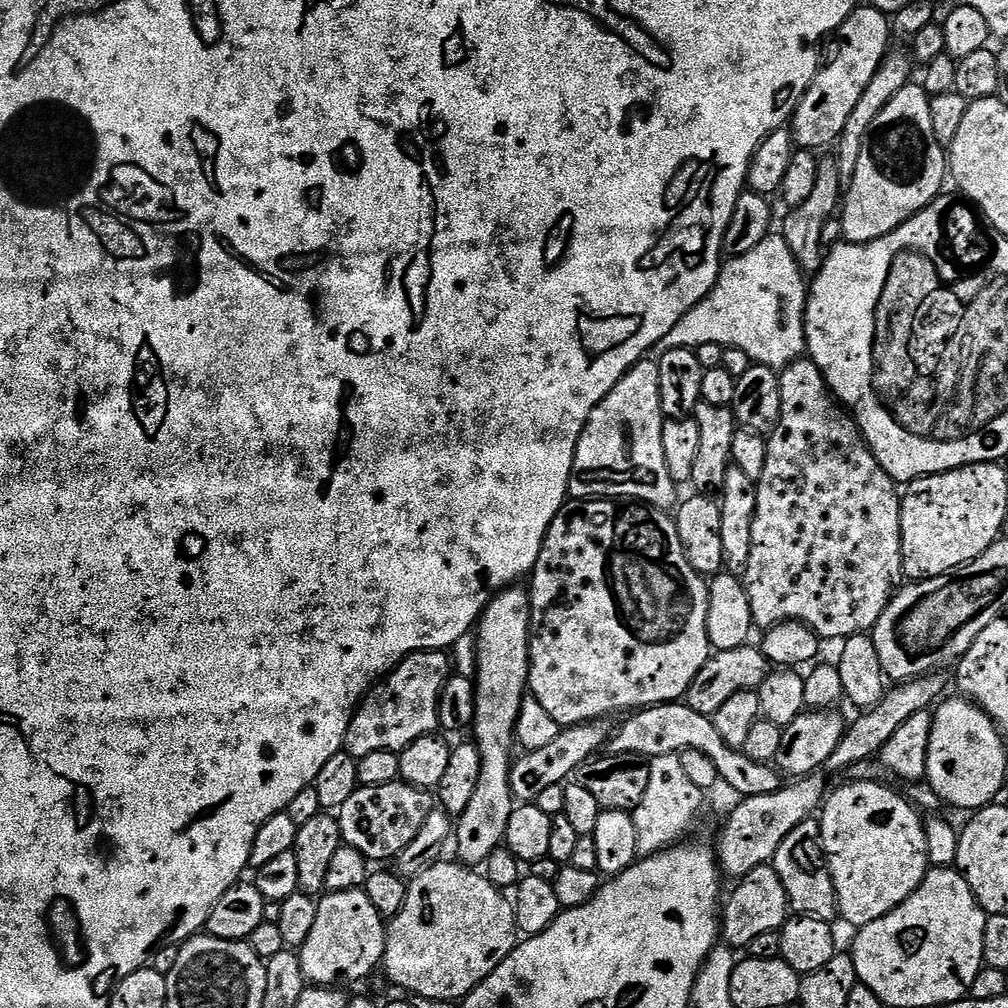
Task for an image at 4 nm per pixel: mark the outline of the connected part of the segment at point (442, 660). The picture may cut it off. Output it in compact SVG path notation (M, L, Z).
M437 650L434 652L415 652L405 656L404 661L397 664L391 672L376 681L361 700L356 712L352 715L350 726L346 730L343 751L349 752L355 760L366 758L366 754L374 754L378 750L403 752L410 742L414 742L423 736L433 735L440 728L438 718L438 702L440 692L444 689L450 675L450 656L447 651Z

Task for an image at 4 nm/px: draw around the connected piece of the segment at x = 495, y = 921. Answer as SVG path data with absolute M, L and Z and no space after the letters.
M435 862L429 864L427 868L422 869L416 875L411 877L408 893L406 894L406 902L402 906L402 910L397 916L391 917L390 923L386 928L386 939L384 941L384 958L382 961L383 971L388 971L388 976L400 988L405 988L408 994L412 996L421 996L422 998L434 1000L448 1000L459 1002L465 996L469 996L471 992L479 986L482 981L489 976L490 973L497 968L502 961L504 961L509 954L512 953L513 948L518 943L518 929L516 926L516 915L512 909L513 901L508 900L501 889L495 888L488 880L487 875L480 876L475 867L459 862L453 864L442 864L443 862Z

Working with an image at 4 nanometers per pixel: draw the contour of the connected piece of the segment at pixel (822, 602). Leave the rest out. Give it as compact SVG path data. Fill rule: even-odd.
M801 358L779 373L780 393L782 394L782 414L780 425L774 429L771 436L767 437L768 449L766 450L766 466L762 468L762 478L756 481L758 490L758 506L754 510L754 535L750 537L750 562L746 566L744 575L744 589L750 598L750 610L752 611L752 623L757 629L767 630L783 620L797 620L812 629L821 641L836 640L843 642L849 636L871 633L876 627L878 618L886 610L886 606L892 601L897 591L896 579L901 579L904 571L904 559L902 558L902 542L900 541L900 501L901 493L896 493L897 481L890 474L886 474L883 466L876 461L876 456L860 433L860 427L856 425L851 415L838 403L832 395L832 389L824 381L824 375L818 370L818 366L810 358Z

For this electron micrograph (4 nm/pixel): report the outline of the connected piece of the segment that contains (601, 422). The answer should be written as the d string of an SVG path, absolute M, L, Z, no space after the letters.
M652 358L642 359L598 406L594 406L582 430L582 438L578 438L568 483L569 497L576 502L593 498L631 498L654 508L671 509L678 500L678 485L670 478L666 458L662 455L665 419L658 390L658 363Z

